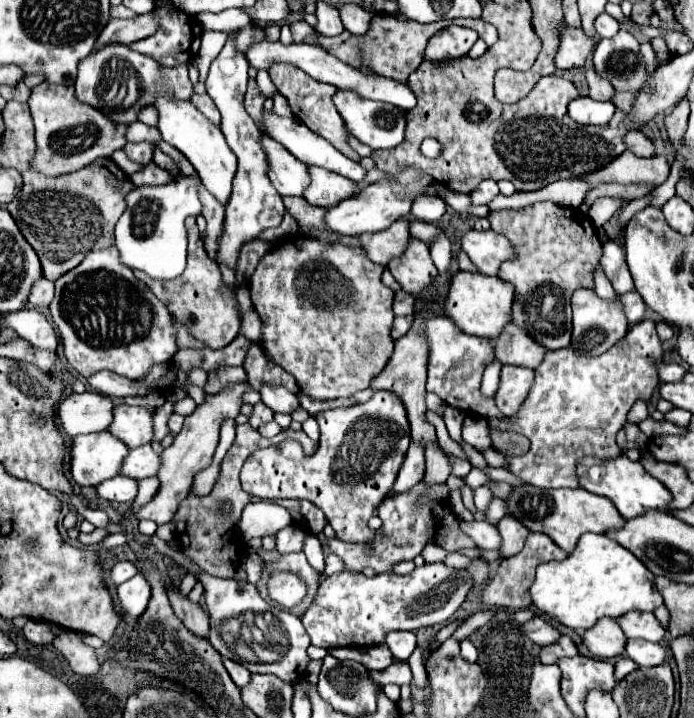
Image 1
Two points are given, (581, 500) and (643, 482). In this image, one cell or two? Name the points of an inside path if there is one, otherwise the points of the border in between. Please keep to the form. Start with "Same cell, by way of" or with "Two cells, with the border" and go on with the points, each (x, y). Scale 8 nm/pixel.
Two cells, with the border (579, 487), (585, 488), (592, 494), (598, 494), (598, 496), (605, 496), (607, 499), (610, 499), (618, 509), (619, 515), (622, 515), (625, 520)

